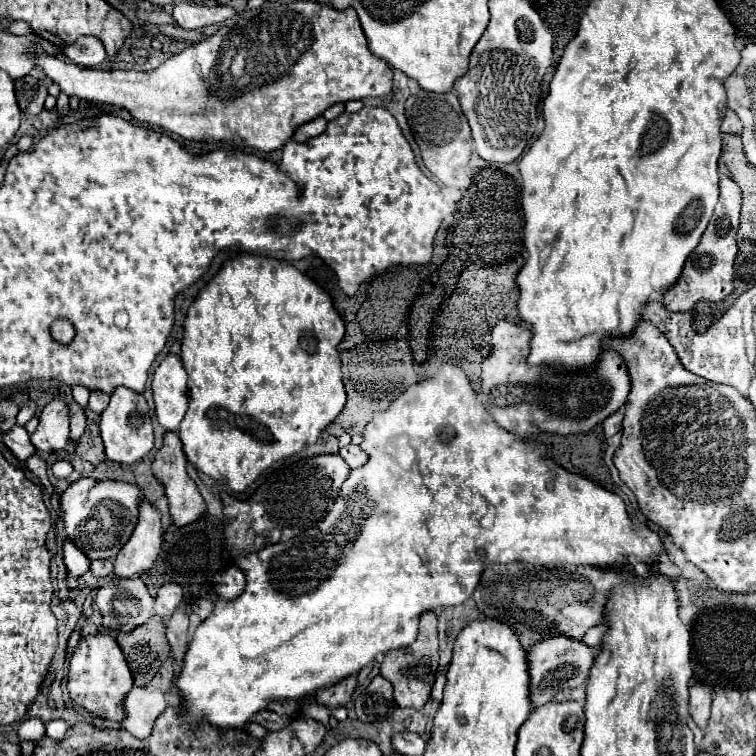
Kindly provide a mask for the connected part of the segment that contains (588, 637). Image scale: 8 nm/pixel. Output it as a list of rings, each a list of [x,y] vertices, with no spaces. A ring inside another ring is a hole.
[[[595,625],[595,627],[591,627],[591,629],[583,635],[581,641],[593,649],[593,647],[597,647],[597,645],[601,643],[601,637],[603,637],[605,629],[607,629],[607,625]]]

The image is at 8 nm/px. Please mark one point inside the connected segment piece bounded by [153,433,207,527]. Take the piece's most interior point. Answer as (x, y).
(186, 505)

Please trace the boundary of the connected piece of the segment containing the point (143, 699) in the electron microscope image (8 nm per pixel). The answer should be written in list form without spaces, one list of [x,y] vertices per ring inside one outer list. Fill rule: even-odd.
[[[147,685],[133,687],[131,695],[127,695],[127,701],[123,705],[127,709],[123,729],[127,729],[137,739],[147,739],[155,727],[155,719],[165,711],[167,701],[159,689]]]

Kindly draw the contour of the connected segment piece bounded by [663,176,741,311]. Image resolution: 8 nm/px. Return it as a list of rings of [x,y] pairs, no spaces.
[[[727,176],[719,180],[719,201],[715,213],[695,247],[687,257],[679,281],[663,293],[663,307],[667,311],[689,311],[697,301],[721,301],[733,291],[733,263],[737,257],[737,229],[741,211],[741,190],[739,185]]]

